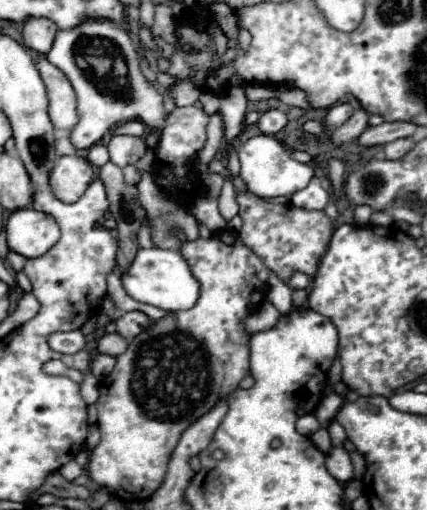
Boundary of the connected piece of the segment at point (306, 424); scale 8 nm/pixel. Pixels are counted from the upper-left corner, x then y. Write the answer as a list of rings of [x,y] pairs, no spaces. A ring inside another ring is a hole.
[[[302,415],[298,421],[296,421],[296,429],[298,429],[298,433],[300,435],[312,435],[316,429],[320,427],[320,423],[318,423],[318,419],[314,417],[314,415]]]

